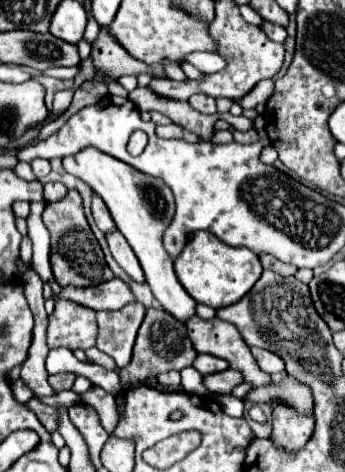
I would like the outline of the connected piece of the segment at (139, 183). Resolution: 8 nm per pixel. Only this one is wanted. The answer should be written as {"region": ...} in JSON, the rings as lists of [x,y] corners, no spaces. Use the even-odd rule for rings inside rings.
{"region":[[[84,148],[76,156],[66,156],[62,164],[66,172],[70,172],[76,178],[82,178],[104,200],[118,230],[124,234],[134,254],[138,256],[154,298],[170,316],[186,324],[186,320],[190,320],[196,314],[196,300],[184,290],[184,286],[176,278],[174,262],[162,246],[162,232],[174,216],[174,198],[168,186],[162,180],[146,176],[136,168],[124,164],[122,160],[116,160],[106,152],[100,152],[98,148]]]}

